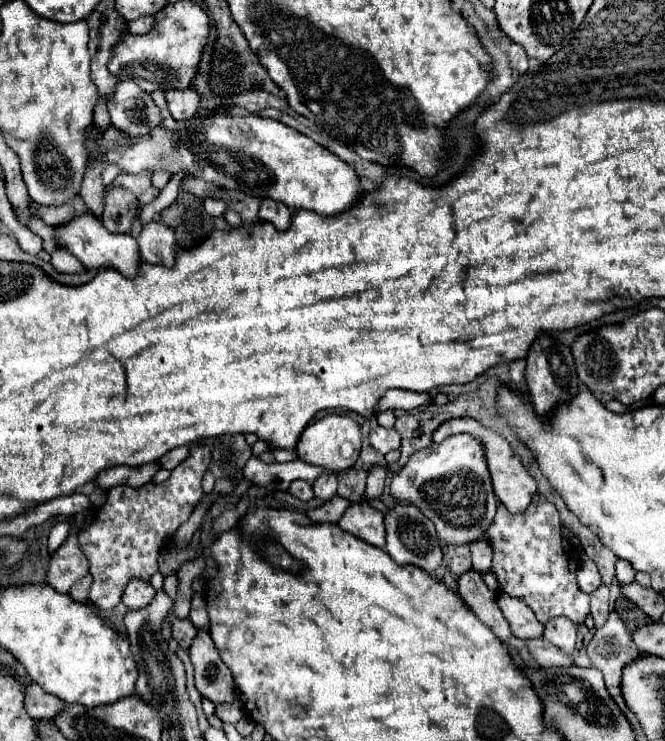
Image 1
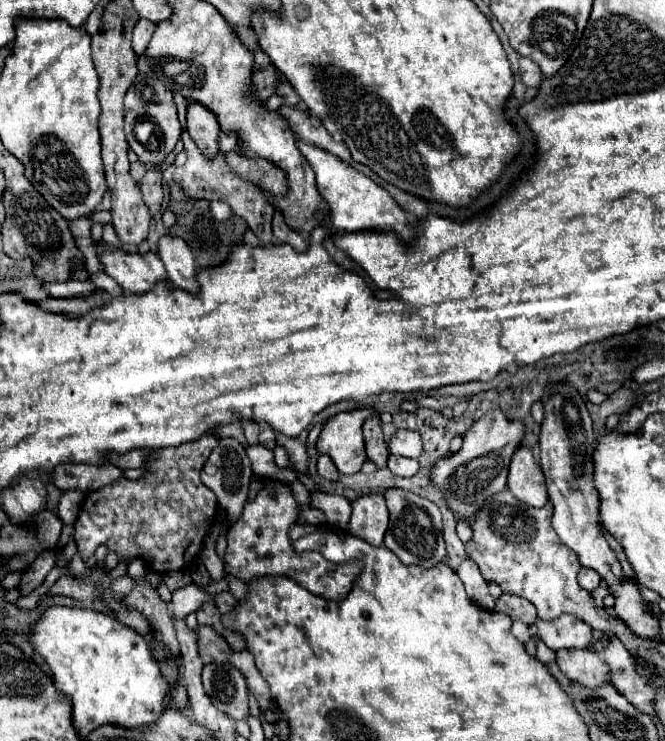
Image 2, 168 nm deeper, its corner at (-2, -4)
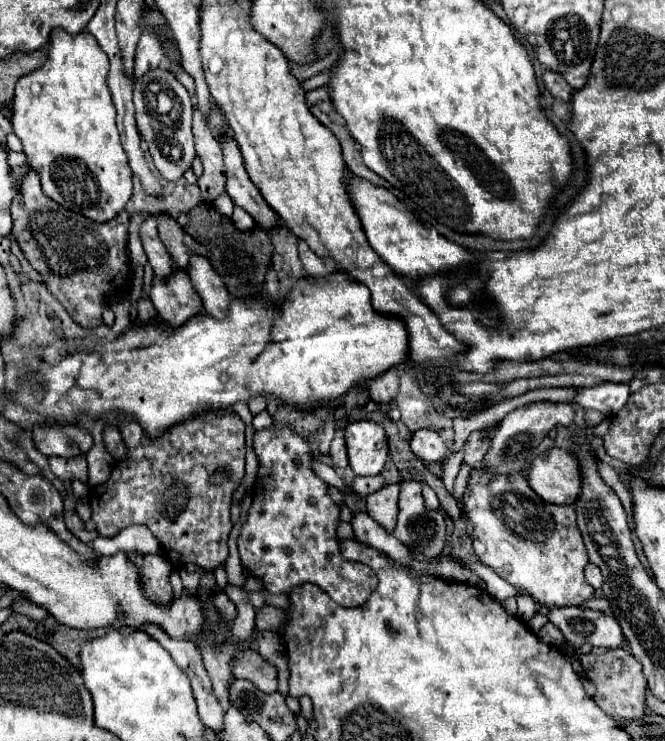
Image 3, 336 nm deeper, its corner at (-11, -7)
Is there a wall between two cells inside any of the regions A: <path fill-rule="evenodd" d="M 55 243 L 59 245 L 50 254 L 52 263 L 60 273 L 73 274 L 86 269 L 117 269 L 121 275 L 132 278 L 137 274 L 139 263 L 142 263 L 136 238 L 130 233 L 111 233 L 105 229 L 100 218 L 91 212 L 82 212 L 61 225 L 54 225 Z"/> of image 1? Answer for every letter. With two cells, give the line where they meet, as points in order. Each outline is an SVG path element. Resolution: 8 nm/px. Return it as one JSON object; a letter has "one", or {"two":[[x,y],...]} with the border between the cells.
{"A":{"two":[[58,248],[70,252],[86,268]]}}

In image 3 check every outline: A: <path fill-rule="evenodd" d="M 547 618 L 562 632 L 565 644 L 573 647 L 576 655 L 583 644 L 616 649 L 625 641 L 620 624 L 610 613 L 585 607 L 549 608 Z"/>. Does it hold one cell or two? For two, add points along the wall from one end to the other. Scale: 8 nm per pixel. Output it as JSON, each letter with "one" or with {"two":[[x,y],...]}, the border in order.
{"A":"one"}

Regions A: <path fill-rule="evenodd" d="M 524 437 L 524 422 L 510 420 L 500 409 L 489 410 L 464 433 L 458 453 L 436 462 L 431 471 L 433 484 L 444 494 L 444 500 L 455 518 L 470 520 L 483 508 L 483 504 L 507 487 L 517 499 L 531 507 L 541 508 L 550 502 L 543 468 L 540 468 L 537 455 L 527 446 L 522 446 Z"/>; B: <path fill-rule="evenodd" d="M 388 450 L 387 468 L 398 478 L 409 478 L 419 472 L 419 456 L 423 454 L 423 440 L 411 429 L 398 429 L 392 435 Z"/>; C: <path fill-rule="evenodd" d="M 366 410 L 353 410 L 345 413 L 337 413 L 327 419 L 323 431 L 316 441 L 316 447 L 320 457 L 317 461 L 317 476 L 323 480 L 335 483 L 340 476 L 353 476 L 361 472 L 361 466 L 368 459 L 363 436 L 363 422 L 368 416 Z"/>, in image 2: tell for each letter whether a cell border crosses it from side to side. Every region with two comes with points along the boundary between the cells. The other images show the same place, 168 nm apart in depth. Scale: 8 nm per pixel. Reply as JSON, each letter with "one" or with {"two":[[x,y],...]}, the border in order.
{"A":{"two":[[521,445],[510,459],[505,482],[507,486]]},"B":{"two":[[390,454],[404,456],[417,458]]},"C":{"two":[[320,454],[324,453],[329,457],[340,475]]}}

